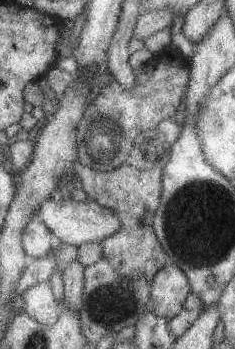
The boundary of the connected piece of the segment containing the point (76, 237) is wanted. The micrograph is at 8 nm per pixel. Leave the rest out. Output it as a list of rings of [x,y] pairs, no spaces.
[[[52,196],[36,206],[34,218],[38,218],[52,232],[54,242],[64,242],[64,244],[70,244],[76,248],[80,244],[96,244],[98,240],[104,240],[106,236],[116,232],[116,226],[118,226],[118,220],[112,216],[112,212],[108,212],[106,208],[102,208],[94,202],[86,202],[86,200],[76,202],[70,198],[54,200]]]

